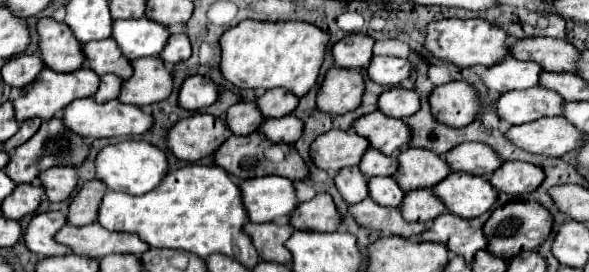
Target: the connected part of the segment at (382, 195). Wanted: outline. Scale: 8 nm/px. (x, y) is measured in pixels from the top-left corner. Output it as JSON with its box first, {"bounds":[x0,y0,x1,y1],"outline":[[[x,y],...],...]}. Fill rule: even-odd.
{"bounds":[368,177,406,207],"outline":[[[372,177],[368,181],[368,189],[370,189],[370,197],[384,207],[400,207],[406,195],[392,177]]]}

